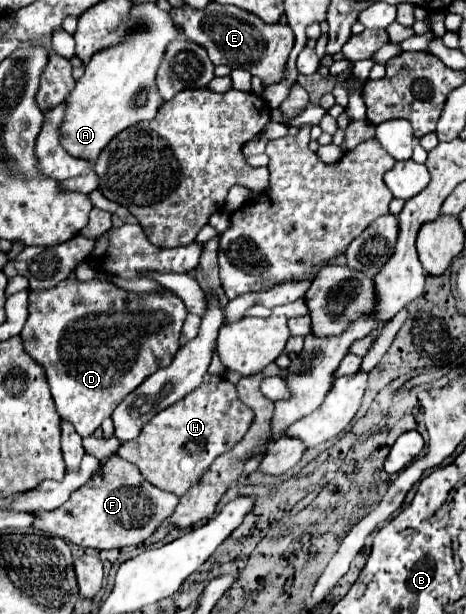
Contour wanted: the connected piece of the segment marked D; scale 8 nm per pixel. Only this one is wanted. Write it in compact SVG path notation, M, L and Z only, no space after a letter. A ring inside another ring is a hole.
M67 278L49 290L29 290L29 318L21 340L25 352L45 368L61 420L71 422L77 434L91 436L105 418L111 418L113 410L129 392L153 372L173 362L181 346L179 336L185 318L187 308L183 300L171 290L139 296L111 282L79 282L77 278Z

